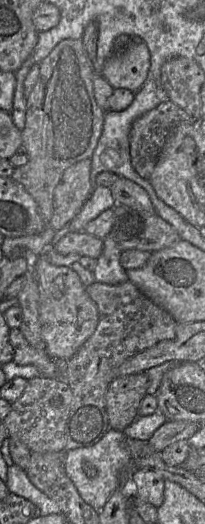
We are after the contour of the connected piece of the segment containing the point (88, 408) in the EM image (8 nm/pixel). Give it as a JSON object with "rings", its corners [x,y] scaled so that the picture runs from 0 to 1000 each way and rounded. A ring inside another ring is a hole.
{"rings":[[[468,536],[454,542],[420,546],[420,557],[429,559],[439,569],[463,576],[478,590],[483,613],[478,613],[473,626],[459,632],[459,635],[415,651],[415,655],[385,664],[385,668],[341,685],[332,685],[327,689],[273,689],[293,700],[293,719],[244,721],[244,723],[312,723],[327,729],[327,733],[341,737],[356,750],[351,781],[341,784],[332,803],[322,809],[327,844],[317,851],[317,861],[454,851],[517,828],[517,824],[541,817],[532,809],[522,781],[517,781],[517,750],[546,727],[576,719],[576,706],[585,698],[629,683],[659,679],[663,676],[722,664],[756,660],[776,653],[844,647],[854,643],[859,624],[868,620],[859,611],[834,603],[824,595],[815,595],[795,586],[785,586],[746,573],[737,573],[727,567],[717,567],[702,559],[693,559],[639,536],[620,536],[571,544],[532,544]]]}

